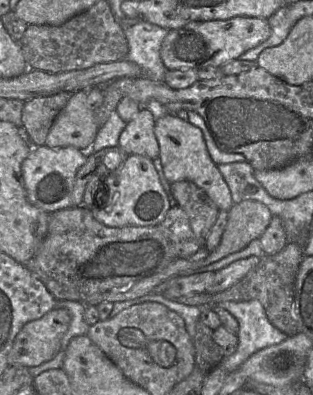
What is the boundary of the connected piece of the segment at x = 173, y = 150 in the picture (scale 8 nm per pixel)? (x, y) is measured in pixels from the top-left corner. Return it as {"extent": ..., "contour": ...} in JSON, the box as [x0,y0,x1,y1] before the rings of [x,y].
{"extent":[154,114,233,211],"contour":[[[174,114],[155,120],[154,132],[159,144],[159,159],[167,181],[190,181],[204,190],[219,210],[229,211],[233,205],[230,189],[217,165],[211,159],[202,132]]]}

